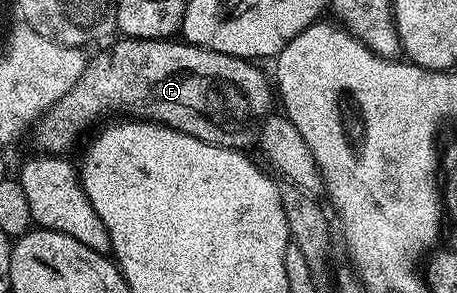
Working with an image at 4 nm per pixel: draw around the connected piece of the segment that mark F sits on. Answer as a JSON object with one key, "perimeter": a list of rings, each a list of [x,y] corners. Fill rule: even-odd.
{"perimeter":[[[118,38],[114,47],[101,51],[86,62],[83,73],[75,85],[54,107],[49,108],[40,120],[41,139],[53,153],[65,153],[73,138],[80,133],[85,123],[103,111],[115,109],[126,111],[129,117],[142,121],[161,123],[164,127],[187,133],[207,145],[248,148],[248,143],[255,139],[255,128],[270,114],[269,106],[275,103],[271,90],[271,79],[260,71],[256,62],[229,55],[226,51],[213,51],[210,47],[198,47],[195,43],[176,41],[172,38],[139,39]]]}

